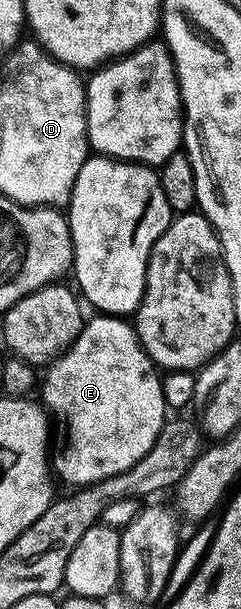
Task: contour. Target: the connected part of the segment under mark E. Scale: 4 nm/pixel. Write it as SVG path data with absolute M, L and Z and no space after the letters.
M102 313L94 317L84 322L81 334L41 375L42 406L67 426L67 444L63 455L54 456L53 471L75 489L137 465L153 449L169 418L160 368L147 355L134 326L123 317Z

